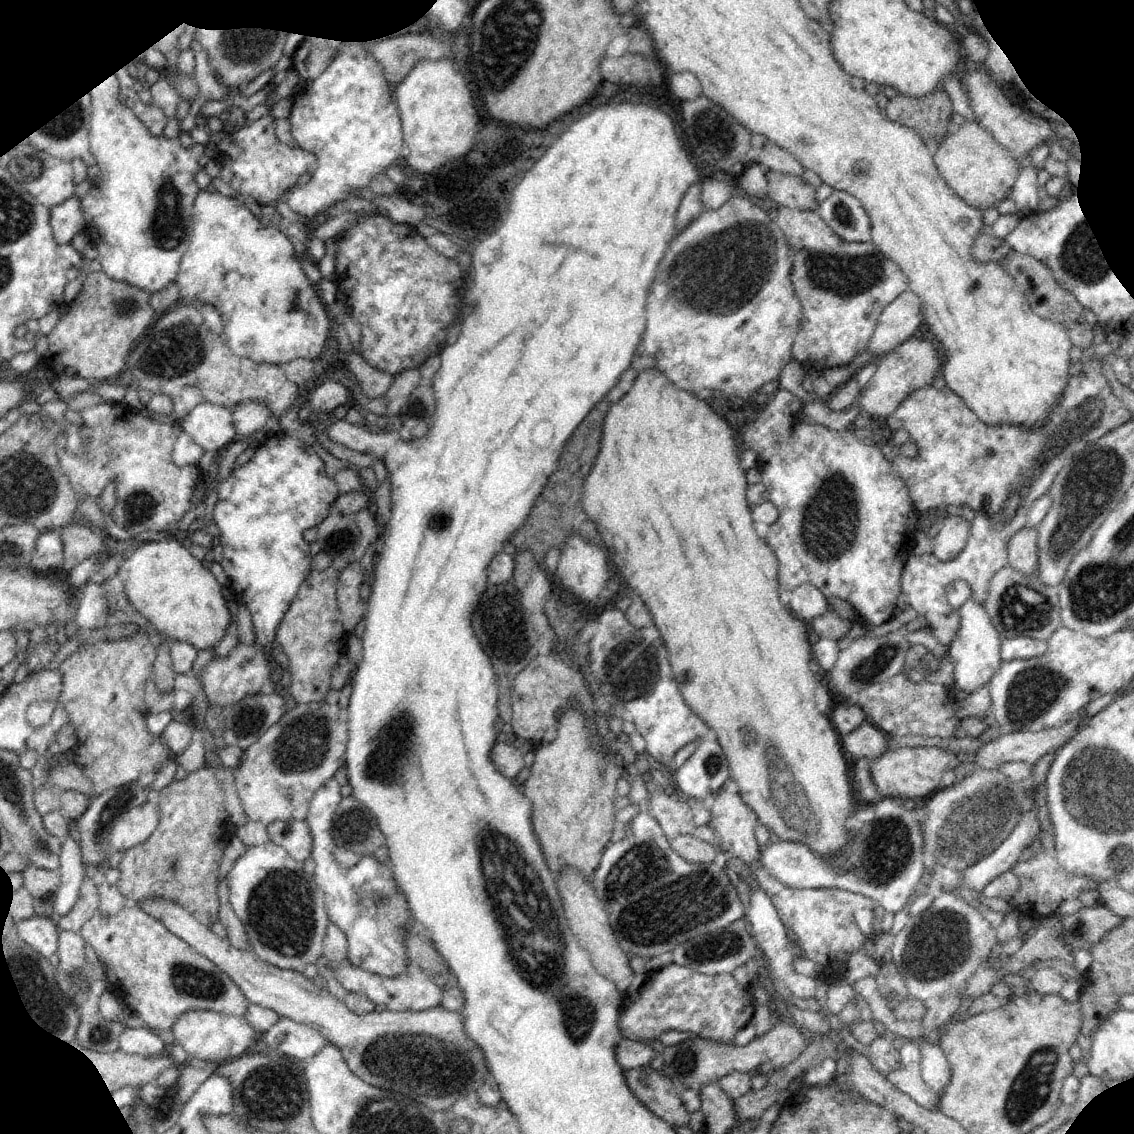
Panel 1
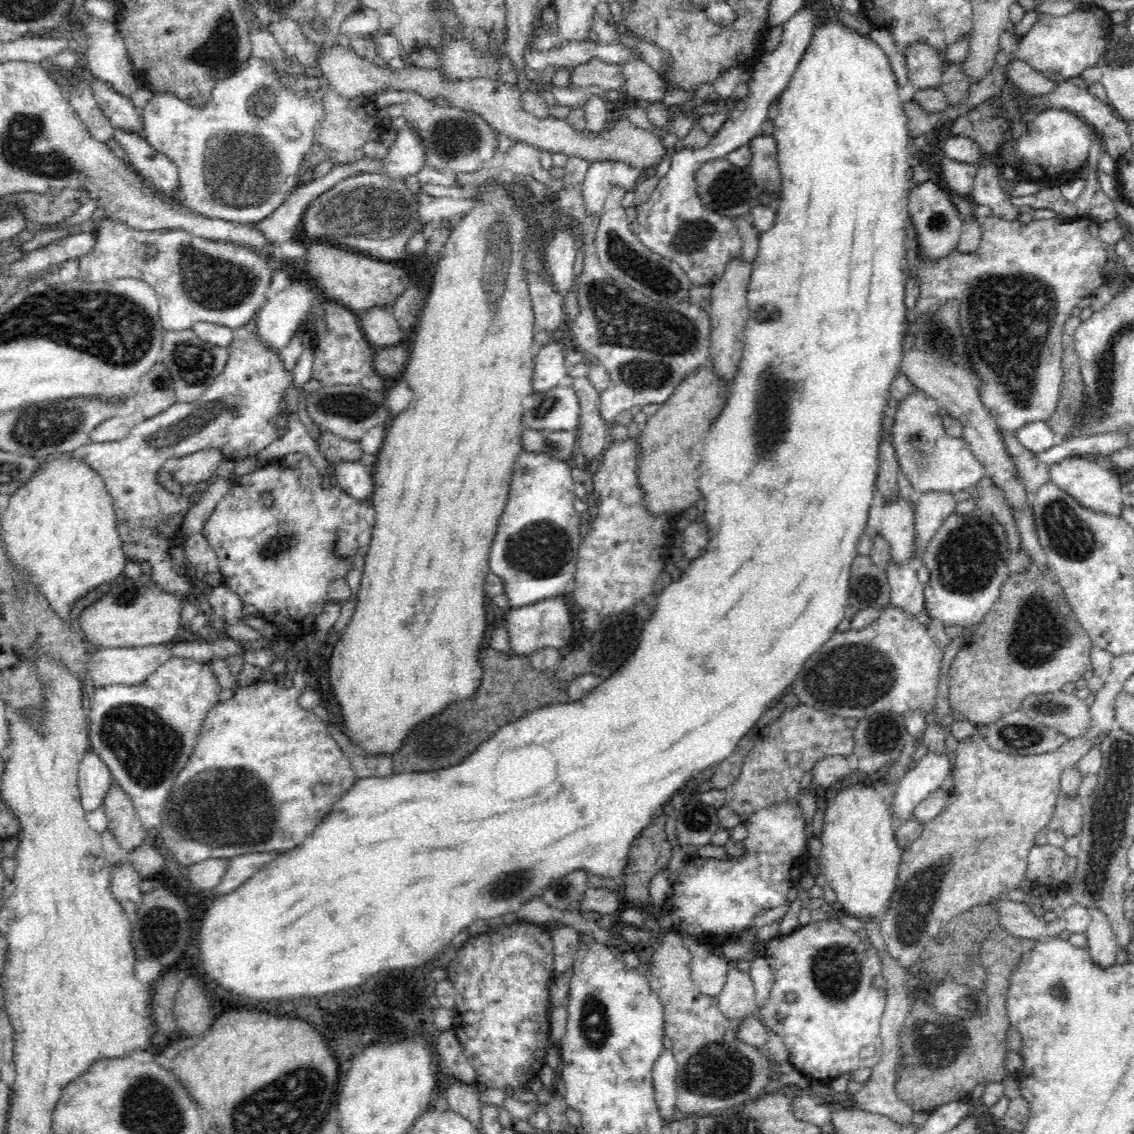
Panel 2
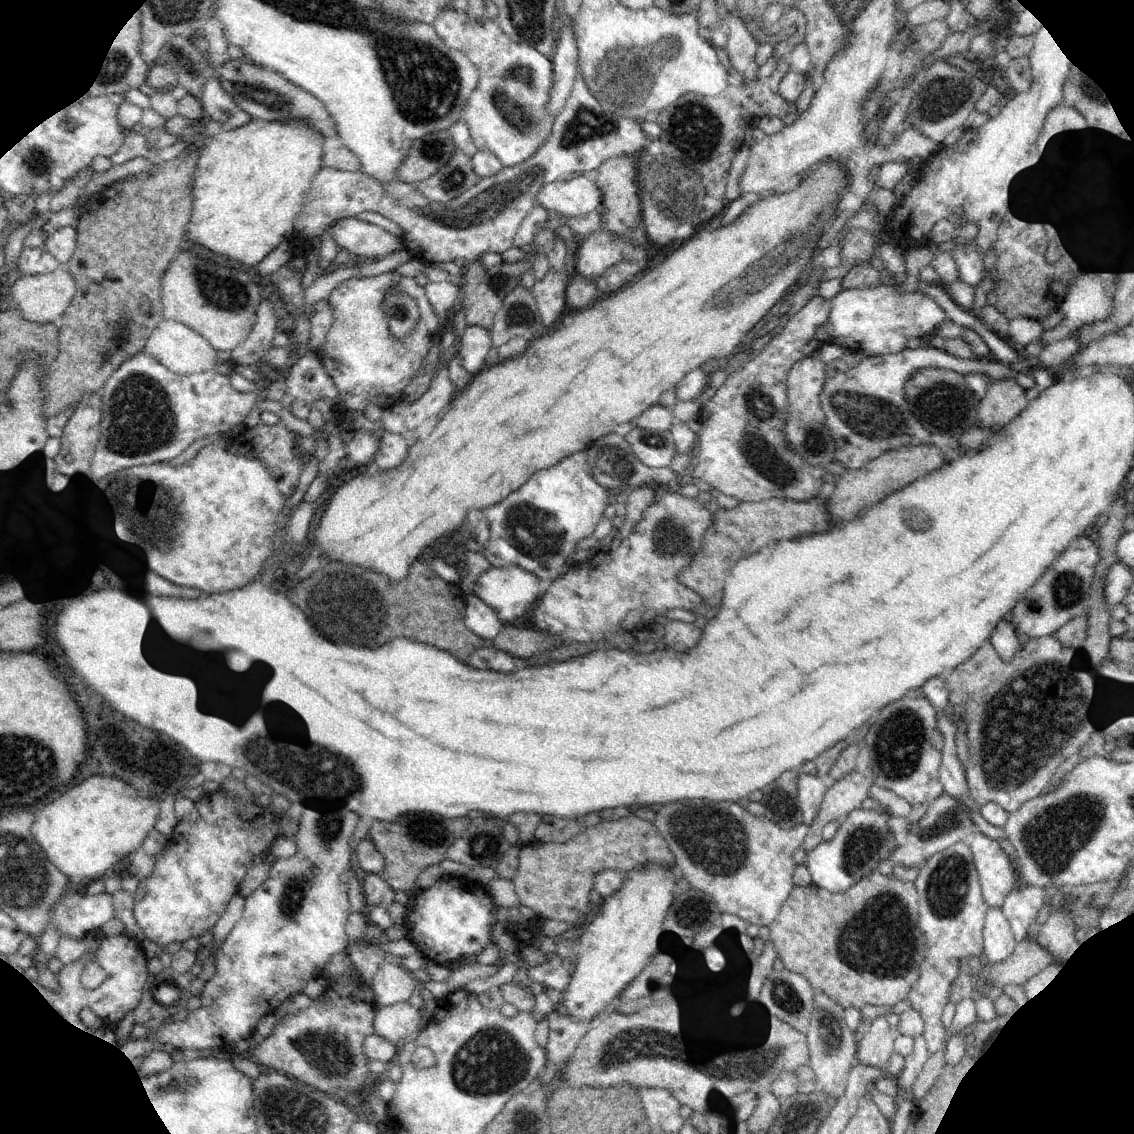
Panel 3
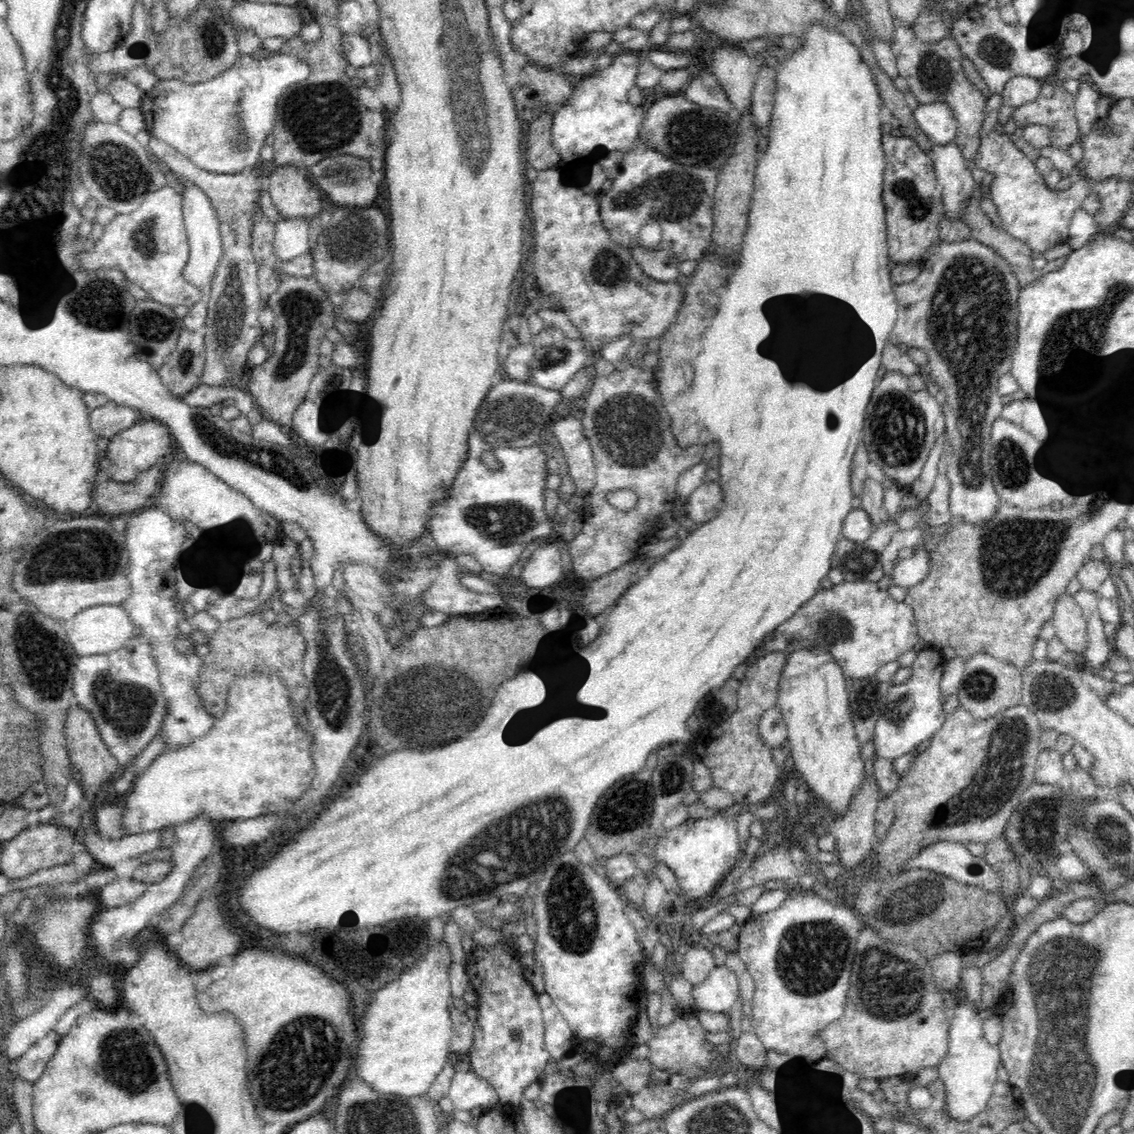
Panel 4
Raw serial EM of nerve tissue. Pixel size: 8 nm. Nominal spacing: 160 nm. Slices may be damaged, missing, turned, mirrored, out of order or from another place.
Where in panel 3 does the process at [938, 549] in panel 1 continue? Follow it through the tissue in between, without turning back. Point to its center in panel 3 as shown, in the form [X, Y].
[364, 240]

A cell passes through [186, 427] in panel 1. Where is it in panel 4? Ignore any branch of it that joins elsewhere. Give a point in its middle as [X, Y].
[719, 994]

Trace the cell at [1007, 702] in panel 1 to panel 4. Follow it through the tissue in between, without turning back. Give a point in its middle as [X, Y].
[150, 245]

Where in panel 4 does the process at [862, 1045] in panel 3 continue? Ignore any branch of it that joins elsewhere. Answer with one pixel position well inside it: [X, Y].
[1070, 625]

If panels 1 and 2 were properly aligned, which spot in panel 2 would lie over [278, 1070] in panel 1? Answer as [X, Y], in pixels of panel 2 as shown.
[1061, 422]

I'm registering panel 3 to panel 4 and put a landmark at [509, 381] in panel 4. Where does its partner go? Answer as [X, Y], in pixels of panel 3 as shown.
[624, 438]

